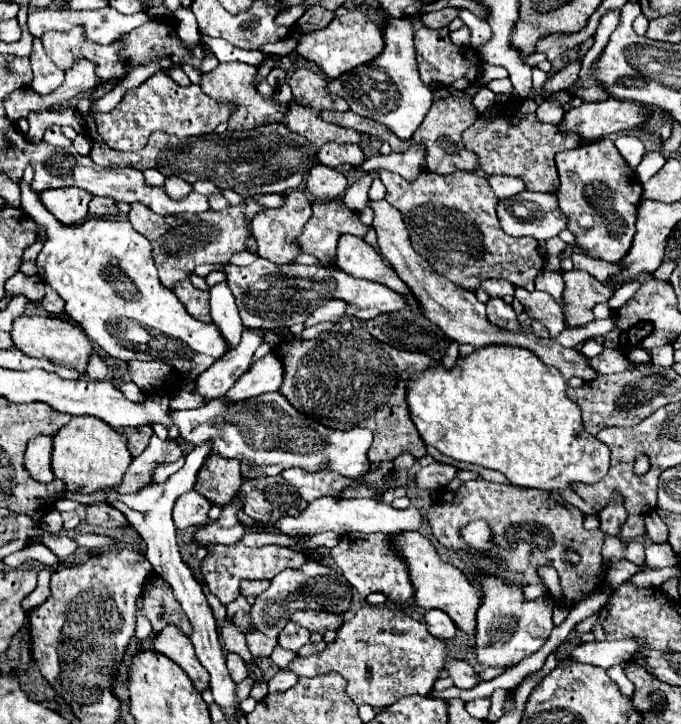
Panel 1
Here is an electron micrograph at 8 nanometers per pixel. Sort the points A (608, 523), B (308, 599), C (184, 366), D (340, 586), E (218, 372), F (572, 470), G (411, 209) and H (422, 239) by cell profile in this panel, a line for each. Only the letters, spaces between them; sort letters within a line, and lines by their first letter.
A
B D
C
E
F
G H

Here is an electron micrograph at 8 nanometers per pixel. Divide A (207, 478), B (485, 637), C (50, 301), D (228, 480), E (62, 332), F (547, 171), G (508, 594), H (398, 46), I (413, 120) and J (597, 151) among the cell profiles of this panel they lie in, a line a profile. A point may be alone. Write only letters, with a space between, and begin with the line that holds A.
A D
B G
C
E
F
H I
J

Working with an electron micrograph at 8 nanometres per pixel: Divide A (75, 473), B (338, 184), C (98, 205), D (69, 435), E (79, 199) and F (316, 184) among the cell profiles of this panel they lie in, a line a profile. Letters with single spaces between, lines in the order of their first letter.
A D
B F
C
E

